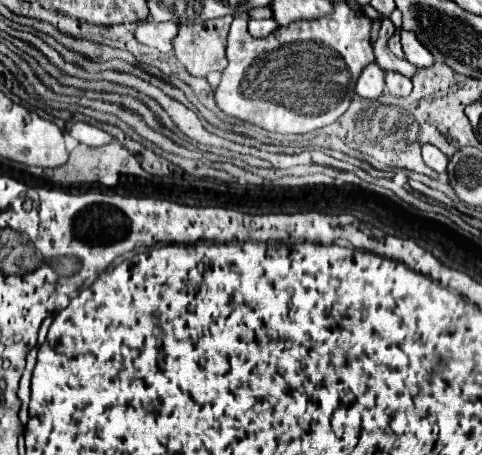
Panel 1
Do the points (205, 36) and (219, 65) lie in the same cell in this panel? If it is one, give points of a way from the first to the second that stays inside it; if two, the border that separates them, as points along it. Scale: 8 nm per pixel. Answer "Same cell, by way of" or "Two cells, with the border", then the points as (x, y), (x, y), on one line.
Same cell, by way of (210, 51)

